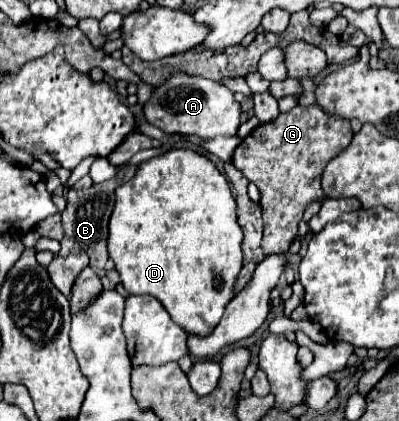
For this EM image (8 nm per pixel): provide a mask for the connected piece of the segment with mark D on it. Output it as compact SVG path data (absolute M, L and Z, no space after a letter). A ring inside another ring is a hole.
M171 149L159 157L153 157L145 163L139 165L135 177L121 185L117 189L117 201L115 201L115 209L109 221L109 257L115 261L115 269L121 275L121 283L123 287L129 291L129 295L153 295L155 299L159 299L159 303L167 309L167 313L171 315L171 319L187 333L187 335L199 335L199 337L207 337L215 325L219 323L219 319L223 317L223 311L227 307L227 303L233 299L233 291L235 291L235 281L237 275L241 271L241 241L243 241L243 231L237 223L237 213L235 213L237 205L235 199L231 195L229 183L227 179L217 171L217 167L203 155L191 151L191 149Z

